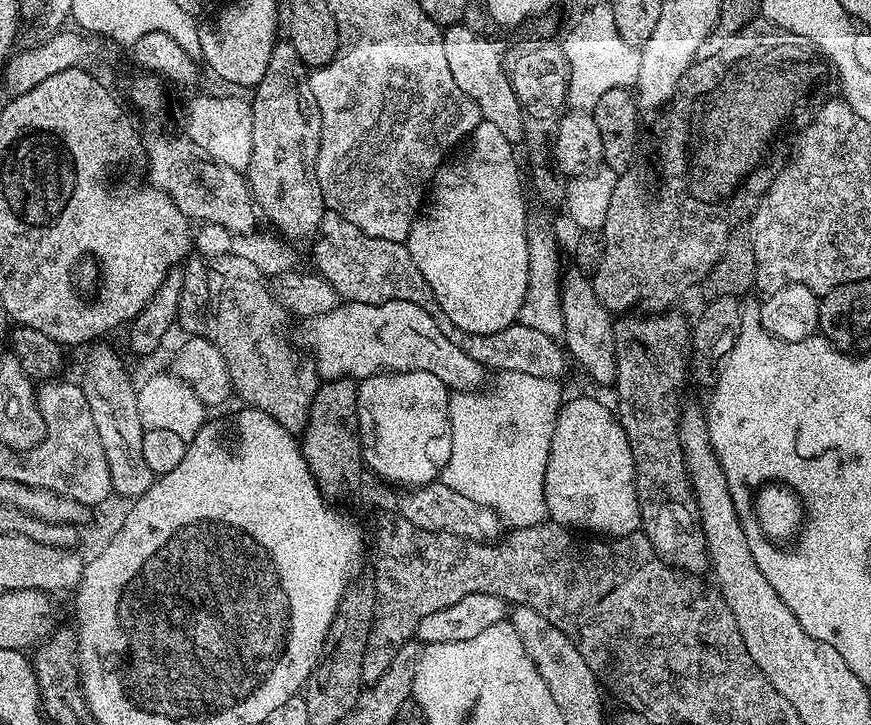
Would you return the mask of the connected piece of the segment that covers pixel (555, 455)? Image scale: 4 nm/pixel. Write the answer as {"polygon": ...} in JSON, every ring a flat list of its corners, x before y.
{"polygon":[[576,396,565,399,560,405,556,414,556,425,550,442,550,454,546,466,546,478,544,479,544,497,546,498,546,510,548,511,551,523,563,524,569,530,579,530,584,534,595,534,600,538,615,538,617,536,631,536,640,528,640,503,636,493,636,467,634,466,634,454,630,450,630,442,626,438,626,430,620,424,617,413,612,412,600,400,592,396]]}

